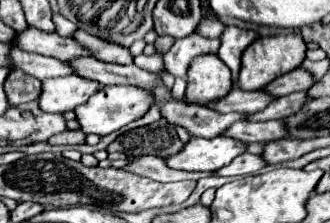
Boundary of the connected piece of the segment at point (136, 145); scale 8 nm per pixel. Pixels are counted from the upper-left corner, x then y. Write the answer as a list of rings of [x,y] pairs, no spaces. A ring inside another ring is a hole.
[[[162,118],[156,128],[144,126],[144,128],[136,128],[136,132],[130,130],[126,134],[120,134],[108,146],[108,152],[124,152],[126,156],[152,154],[166,160],[178,154],[182,148],[184,144],[180,142],[174,126],[170,126],[166,118]]]

